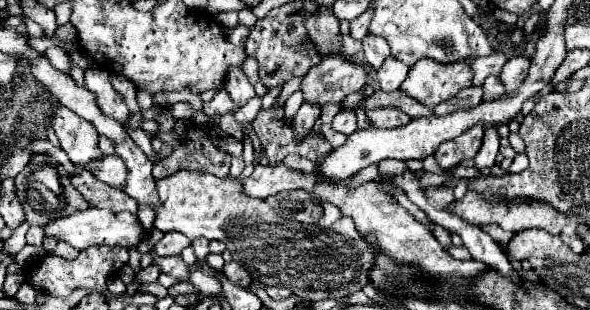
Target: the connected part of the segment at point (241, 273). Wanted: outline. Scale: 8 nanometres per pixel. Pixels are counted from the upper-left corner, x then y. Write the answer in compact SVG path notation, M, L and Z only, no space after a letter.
M226 262L226 266L224 266L224 276L232 282L232 284L236 284L236 286L248 286L250 284L250 274L246 272L246 270L242 270L240 268L240 264L238 262Z

